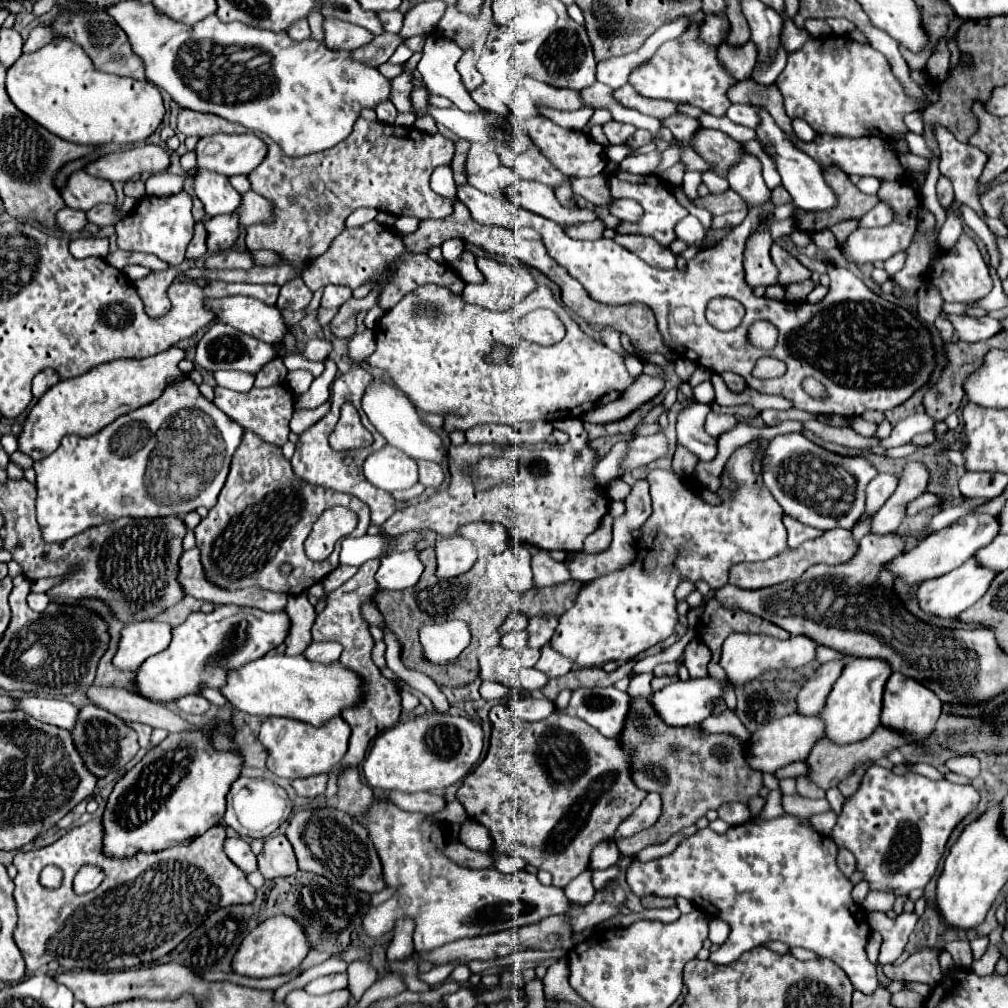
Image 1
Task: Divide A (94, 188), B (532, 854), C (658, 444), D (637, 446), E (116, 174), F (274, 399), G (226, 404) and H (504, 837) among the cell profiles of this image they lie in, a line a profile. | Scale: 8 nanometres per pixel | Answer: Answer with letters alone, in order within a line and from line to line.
A
B H
C D
E
F G

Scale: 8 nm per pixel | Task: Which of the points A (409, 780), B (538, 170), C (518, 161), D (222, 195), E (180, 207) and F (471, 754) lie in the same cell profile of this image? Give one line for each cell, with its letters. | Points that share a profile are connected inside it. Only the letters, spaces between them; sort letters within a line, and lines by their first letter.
A F
B C
D
E

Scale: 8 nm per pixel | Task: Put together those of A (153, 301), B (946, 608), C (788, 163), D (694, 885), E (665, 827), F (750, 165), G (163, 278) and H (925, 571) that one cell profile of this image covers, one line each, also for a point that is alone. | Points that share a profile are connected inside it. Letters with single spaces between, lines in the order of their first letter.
A G
B
C
D
E
F
H

